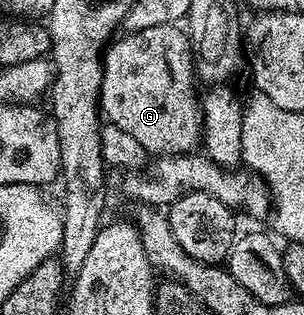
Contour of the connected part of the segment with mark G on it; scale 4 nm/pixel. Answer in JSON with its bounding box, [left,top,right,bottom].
[100,23,204,158]

